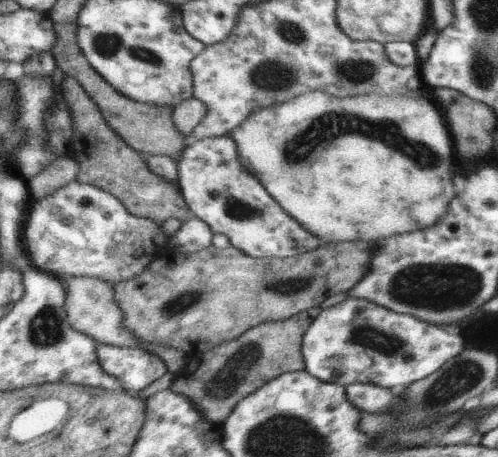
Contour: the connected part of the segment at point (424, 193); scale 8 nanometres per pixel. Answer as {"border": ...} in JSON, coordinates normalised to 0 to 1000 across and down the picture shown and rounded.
{"border":[[[835,193],[819,208],[723,208],[721,212],[673,212],[649,199],[616,201],[572,225],[548,228],[506,247],[462,298],[476,311],[480,348],[488,365],[494,365],[532,407],[542,429],[558,438],[558,446],[590,481],[598,481],[598,490],[606,490],[618,508],[635,512],[651,530],[755,525],[779,512],[791,516],[791,512],[815,512],[827,503],[859,499],[900,464],[908,425],[916,429],[916,416],[908,407],[908,354],[904,354],[908,315],[900,280],[892,271],[888,249],[880,263],[880,236]]]}

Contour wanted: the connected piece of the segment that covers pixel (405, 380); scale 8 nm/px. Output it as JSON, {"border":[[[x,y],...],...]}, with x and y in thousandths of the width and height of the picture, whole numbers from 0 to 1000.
{"border":[[[703,648],[667,674],[643,672],[629,691],[629,709],[612,726],[612,810],[645,834],[679,838],[691,847],[703,838],[743,836],[785,853],[809,851],[884,810],[932,761],[932,742],[924,726],[839,700],[833,691],[795,687],[775,678],[775,672]]]}

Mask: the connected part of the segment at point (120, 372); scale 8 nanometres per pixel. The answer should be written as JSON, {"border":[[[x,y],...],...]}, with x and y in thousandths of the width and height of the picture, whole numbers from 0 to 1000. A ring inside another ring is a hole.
{"border":[[[195,753],[199,794],[221,823],[235,825],[245,849],[277,862],[293,845],[329,823],[333,794],[307,772],[277,759],[231,759]]]}

